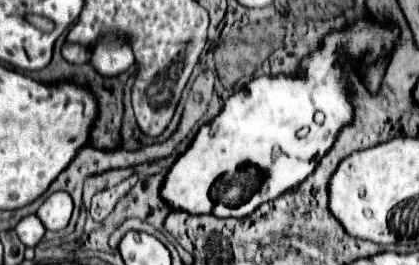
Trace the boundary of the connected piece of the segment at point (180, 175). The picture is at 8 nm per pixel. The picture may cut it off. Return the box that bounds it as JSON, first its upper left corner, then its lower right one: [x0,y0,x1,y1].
[160,19,397,217]

